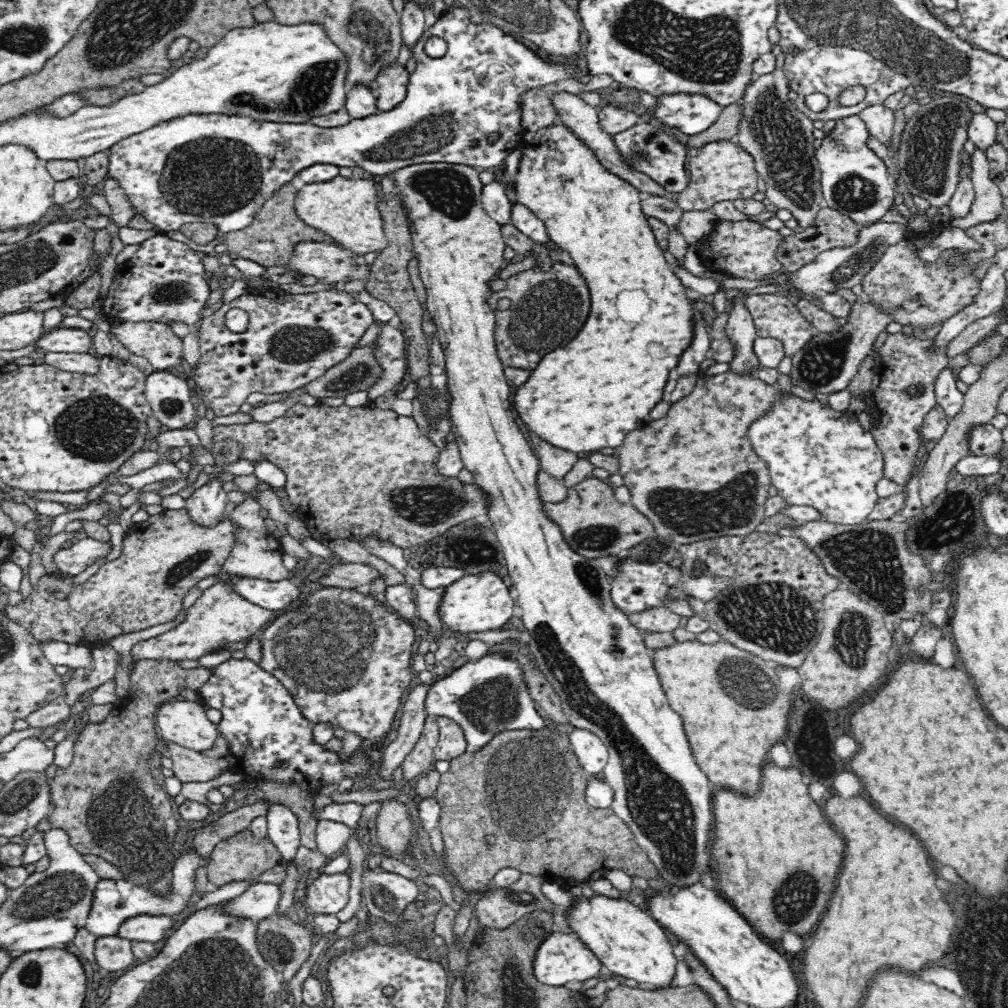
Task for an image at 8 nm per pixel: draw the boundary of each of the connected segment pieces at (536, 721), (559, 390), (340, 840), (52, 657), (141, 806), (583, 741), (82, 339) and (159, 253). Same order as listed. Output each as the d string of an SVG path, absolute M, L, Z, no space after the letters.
M487 653L477 661L465 663L444 678L434 681L427 692L425 711L433 719L444 716L456 721L467 739L467 752L478 753L499 732L546 727L534 704L517 660Z
M551 123L550 126L544 126L536 131L536 135L532 142L528 145L521 145L522 156L520 158L518 172L515 175L515 191L517 194L517 202L528 207L547 228L547 235L554 243L556 248L566 250L570 254L570 258L574 259L575 268L580 275L584 276L591 295L591 310L584 328L578 332L578 342L570 342L564 348L557 348L547 355L544 355L537 367L531 371L528 380L519 386L514 396L514 408L523 420L524 424L530 430L531 434L538 435L541 439L562 448L565 451L575 452L577 455L593 453L601 448L616 449L623 442L628 432L636 430L636 428L644 428L644 424L648 424L648 414L650 410L662 400L662 390L668 382L668 374L672 368L676 368L676 364L680 362L682 352L692 343L694 310L691 305L690 298L686 294L682 282L675 276L675 270L666 262L664 251L655 239L655 234L651 229L651 225L647 221L646 214L641 209L642 194L637 188L634 188L627 180L616 176L616 173L608 172L608 169L600 164L597 156L594 156L591 148L588 148L582 140L579 139L566 125L559 123Z
M319 820L315 837L320 854L324 854L330 860L343 852L350 832L352 832L351 828L344 824L330 820Z
M47 640L41 643L44 658L54 666L62 664L78 671L88 672L92 670L93 654L91 649L82 645L71 645L60 641Z
M168 659L139 660L129 674L131 687L128 694L114 704L114 711L105 720L101 723L89 722L89 725L83 728L74 744L72 763L66 769L57 769L51 783L54 813L47 818L52 828L65 830L70 844L82 856L98 855L118 865L117 869L124 872L126 879L146 889L152 882L162 878L166 870L172 868L170 852L181 818L174 804L174 795L166 793L165 785L156 780L156 772L152 772L148 764L152 756L158 756L156 735L158 737L160 733L155 719L157 710L160 705L174 700L180 694L180 687L188 687L198 692L211 674L212 671L208 667L184 669Z
M569 727L569 742L581 766L590 774L599 777L609 760L607 746L589 730Z
M61 326L44 332L36 344L46 352L53 353L88 353L94 349L92 337L88 332Z
M156 234L140 243L132 258L117 266L112 286L103 300L103 315L109 321L183 322L189 328L204 317L210 286L204 280L202 254L187 244Z

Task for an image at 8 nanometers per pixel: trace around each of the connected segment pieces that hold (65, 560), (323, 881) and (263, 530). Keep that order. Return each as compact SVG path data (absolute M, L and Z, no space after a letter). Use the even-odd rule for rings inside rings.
M82 536L71 548L62 548L56 552L53 561L64 575L76 576L84 572L90 564L94 564L98 558L108 556L111 551L110 541L98 542L94 538Z
M322 872L316 873L307 886L306 902L309 906L309 912L317 915L331 915L342 910L349 901L350 880L350 876L345 872L332 874L331 876Z
M244 493L244 506L234 507L229 514L232 523L236 523L236 541L230 556L224 561L220 573L226 573L228 577L262 579L270 582L278 582L284 579L291 579L293 572L284 568L282 564L284 554L283 546L276 536L268 531L264 519L260 517L258 501L252 498L250 493Z

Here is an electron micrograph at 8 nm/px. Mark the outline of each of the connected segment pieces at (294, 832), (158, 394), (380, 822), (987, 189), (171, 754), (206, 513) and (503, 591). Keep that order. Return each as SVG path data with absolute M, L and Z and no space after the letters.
M276 803L270 806L267 819L268 837L276 845L276 850L280 851L281 858L284 861L291 862L297 848L301 845L296 814L290 808Z
M154 371L148 375L144 395L163 429L194 428L194 392L179 371Z
M395 799L384 802L377 814L375 826L384 855L401 859L412 838L412 822L408 819L406 806Z
M978 147L971 154L971 169L973 172L970 179L973 182L975 197L970 212L964 218L951 219L952 227L967 229L975 224L990 222L1006 212L1002 207L1004 196L990 178L989 160L985 152Z
M166 742L166 756L175 765L174 777L183 784L186 782L208 782L218 778L228 770L226 758L208 758L201 752L196 752L172 742Z
M222 470L216 474L203 486L196 489L194 493L185 500L183 507L188 511L188 517L194 524L198 523L204 527L213 525L221 521L226 512L226 493L222 487L223 481L220 479Z
M496 574L464 575L445 587L438 608L442 624L454 632L486 632L504 626L512 618L516 600L510 596L509 587Z

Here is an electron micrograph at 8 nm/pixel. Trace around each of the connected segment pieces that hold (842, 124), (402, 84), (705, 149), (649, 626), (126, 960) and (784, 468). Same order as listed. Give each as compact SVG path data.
M857 115L846 117L836 121L834 129L826 134L822 139L821 146L815 150L815 157L819 162L819 170L821 171L821 191L826 204L830 208L844 213L853 221L862 222L862 224L877 223L887 210L895 207L894 191L896 185L888 173L888 168L884 165L884 161L880 159L876 153L868 148L869 132L863 120Z
M398 62L384 67L383 71L379 72L375 78L379 112L393 109L404 100L409 86L409 76L410 73Z
M735 140L709 142L691 151L688 172L688 186L677 196L677 203L682 211L711 210L716 202L733 202L752 197L758 192L759 174L755 169L755 160Z
M666 606L649 608L647 611L637 612L629 616L630 622L638 627L642 633L646 631L672 632L680 626L680 618L680 615L672 612Z
M118 934L97 937L94 949L96 969L99 974L127 970L136 962L132 952L131 940L120 937Z
M776 393L776 402L772 404L772 408L762 415L759 419L756 419L748 427L747 437L752 443L754 452L767 464L770 480L772 486L776 487L778 493L782 498L787 502L788 505L796 506L811 506L818 510L821 514L819 520L822 522L832 522L834 524L849 524L850 526L855 524L863 523L868 520L868 515L873 511L877 500L879 499L878 494L876 493L876 484L879 480L884 478L884 457L880 447L876 444L876 439L872 435L871 431L866 431L860 425L856 413L846 413L838 412L838 410L833 410L829 407L829 404L822 404L820 400L802 400L798 396L792 395L792 393Z

